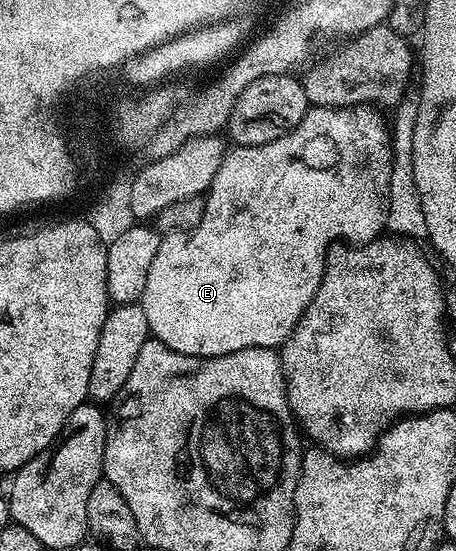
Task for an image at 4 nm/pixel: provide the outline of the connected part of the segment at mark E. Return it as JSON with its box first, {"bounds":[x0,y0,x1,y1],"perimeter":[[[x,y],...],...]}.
{"bounds":[141,106,391,358],"perimeter":[[[317,106],[308,109],[305,117],[301,120],[301,124],[297,124],[297,128],[293,128],[289,134],[282,134],[277,140],[273,140],[269,144],[261,144],[260,146],[244,146],[242,144],[236,145],[235,150],[228,149],[223,156],[223,163],[221,168],[217,168],[217,176],[213,176],[211,181],[211,189],[205,195],[205,216],[201,216],[201,224],[197,224],[191,230],[172,230],[166,236],[160,237],[159,247],[157,248],[157,256],[153,256],[153,265],[149,268],[149,280],[145,280],[145,292],[141,299],[141,305],[145,312],[145,320],[149,324],[151,334],[165,343],[167,346],[173,348],[182,354],[189,356],[197,356],[198,358],[212,358],[213,356],[221,356],[229,352],[237,352],[245,348],[253,348],[254,346],[266,346],[268,348],[282,347],[283,343],[287,341],[287,337],[295,331],[295,326],[301,320],[301,316],[305,312],[305,308],[309,308],[309,304],[313,300],[313,296],[317,292],[317,288],[323,279],[323,273],[327,270],[327,255],[333,244],[340,240],[347,240],[343,238],[352,238],[352,243],[366,244],[375,241],[384,233],[387,224],[387,193],[389,192],[389,184],[391,183],[391,135],[389,133],[388,123],[383,123],[383,118],[378,109],[365,106]]]}

